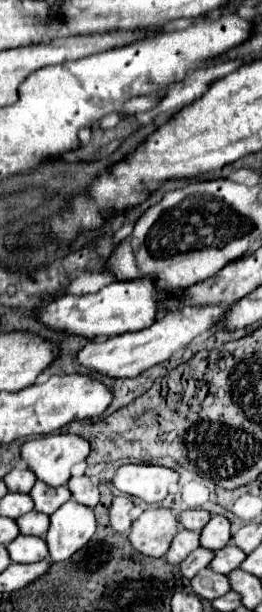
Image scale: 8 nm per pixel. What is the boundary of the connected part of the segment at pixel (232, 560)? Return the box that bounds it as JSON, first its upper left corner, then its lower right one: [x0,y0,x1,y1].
[210,543,246,575]

